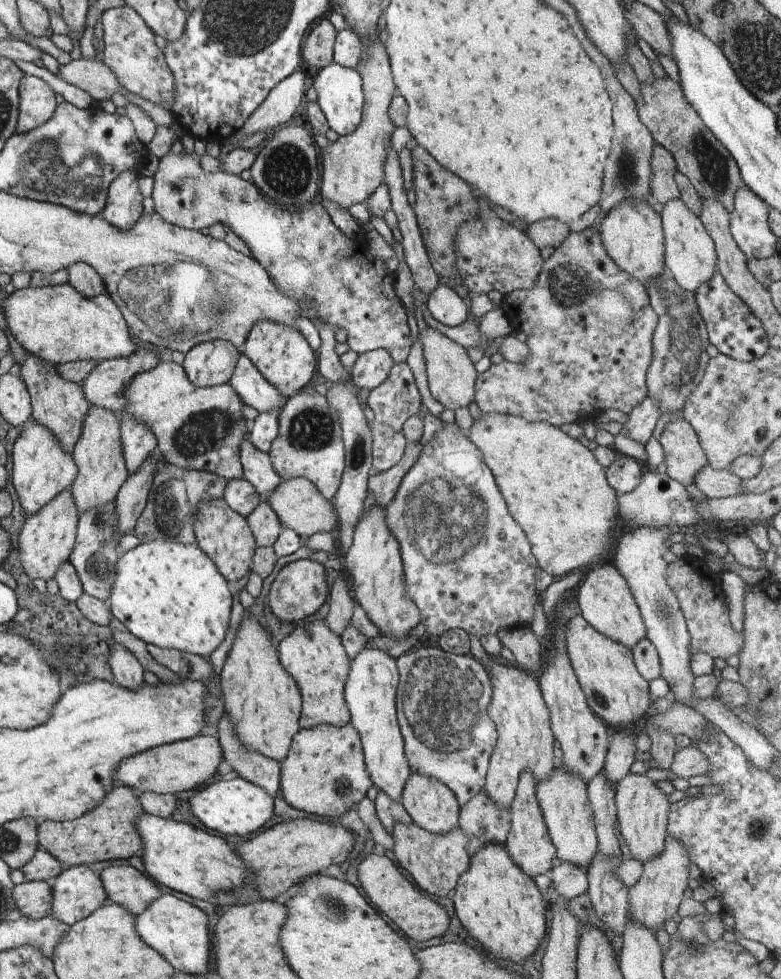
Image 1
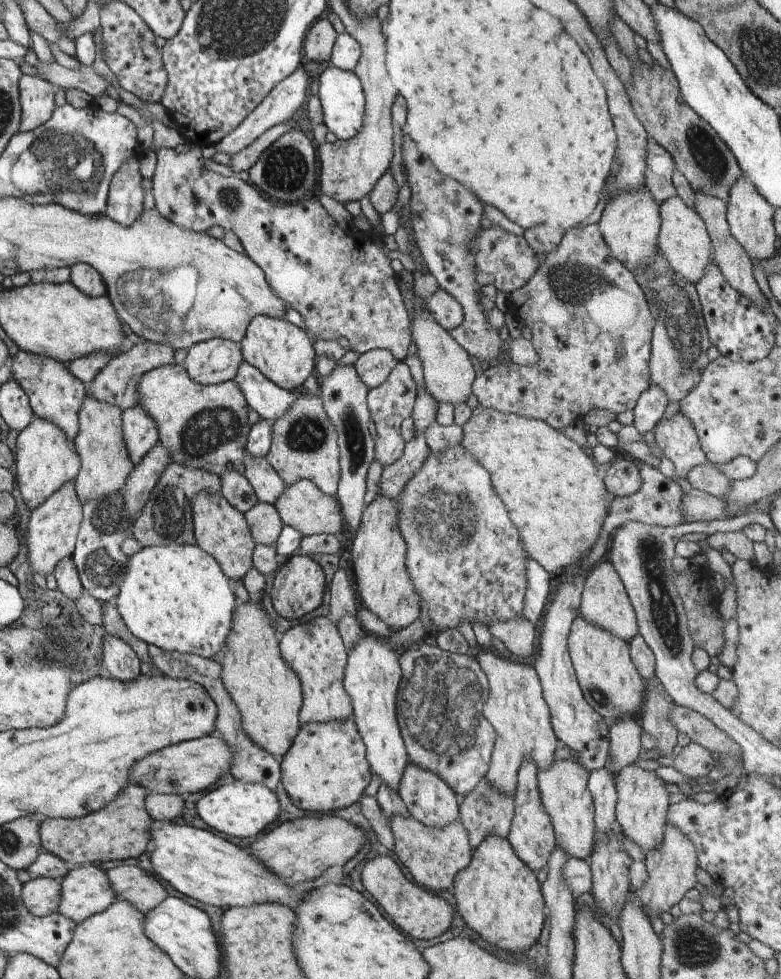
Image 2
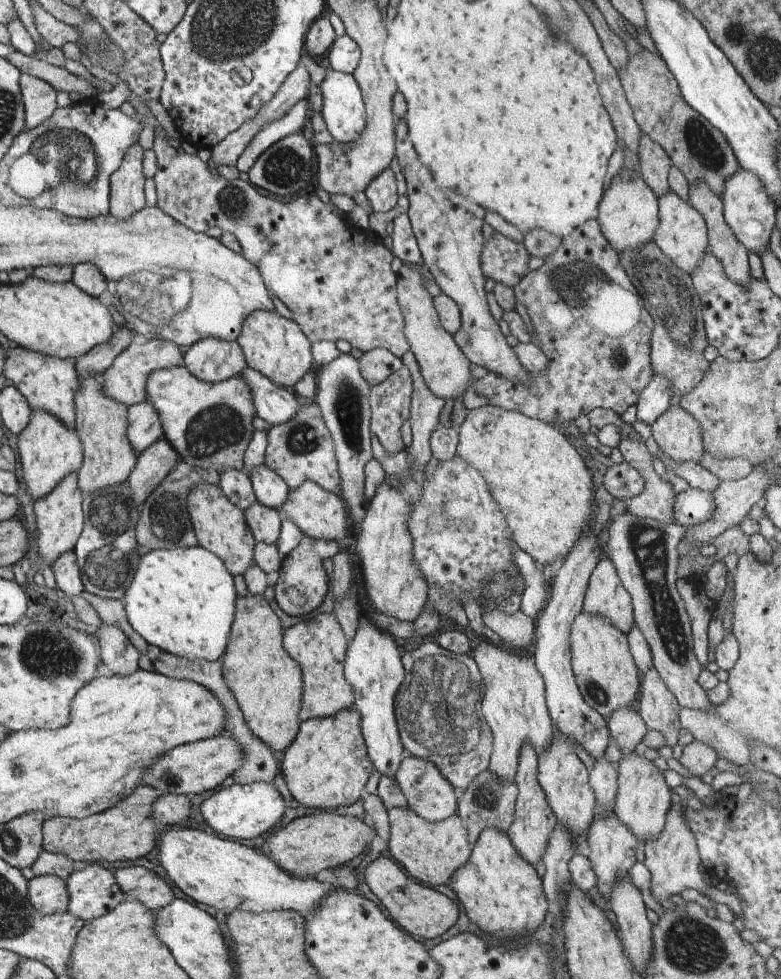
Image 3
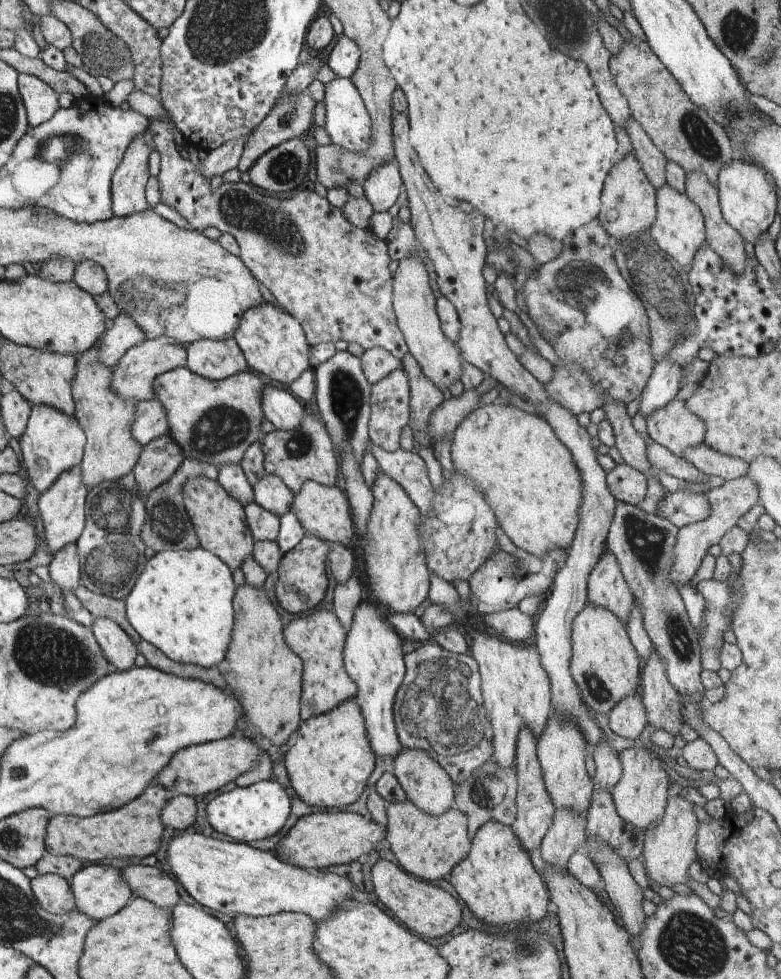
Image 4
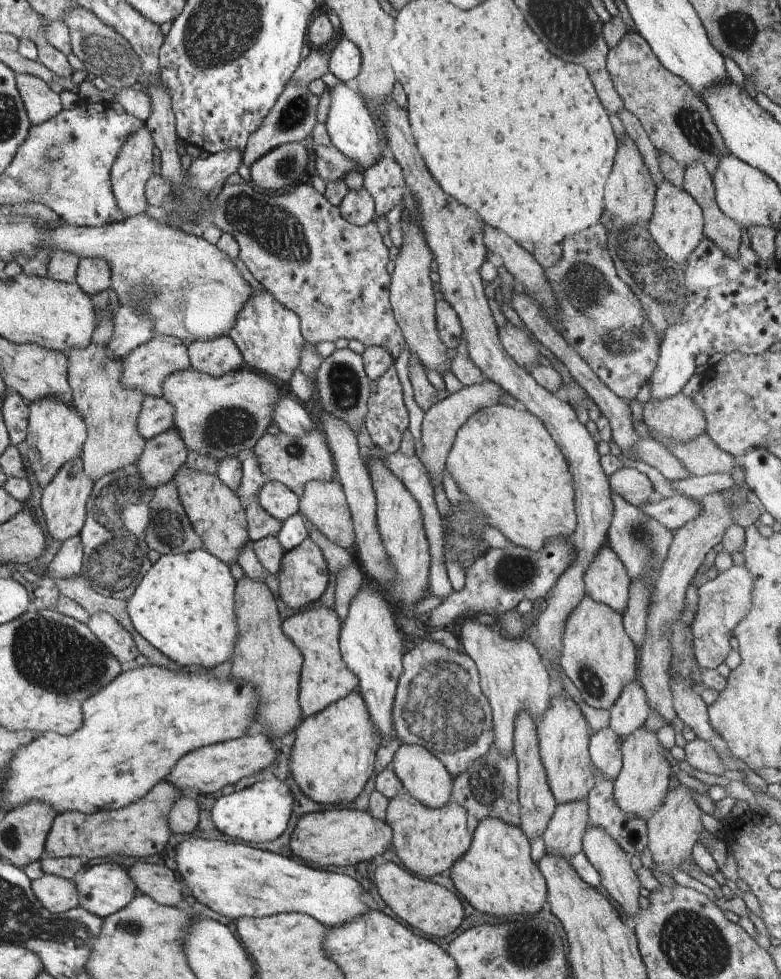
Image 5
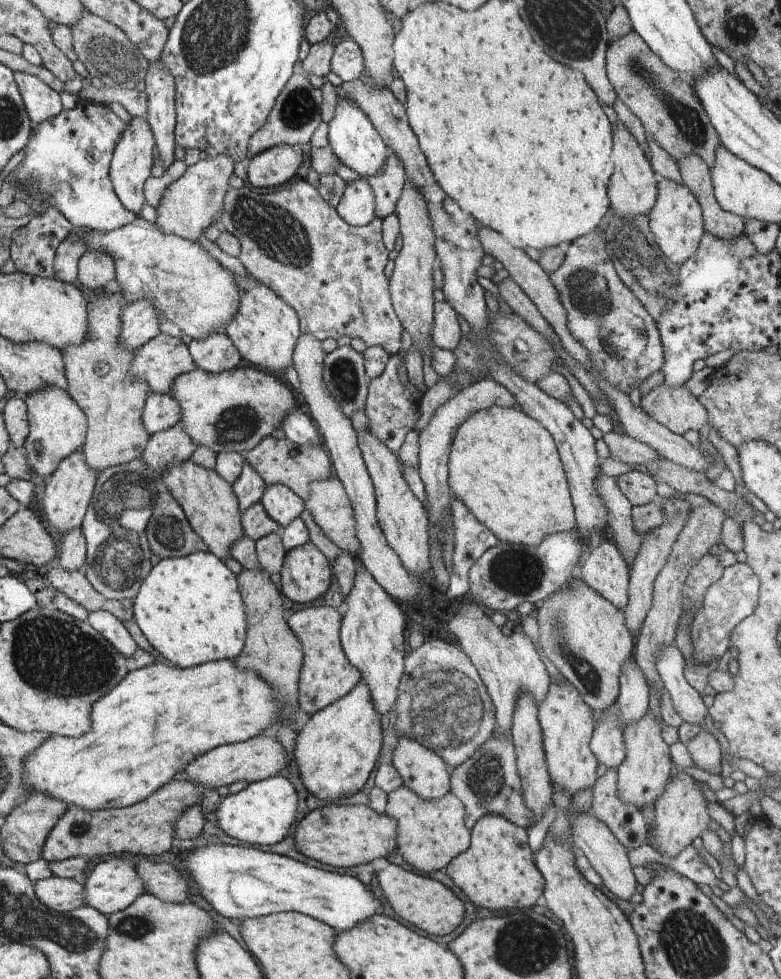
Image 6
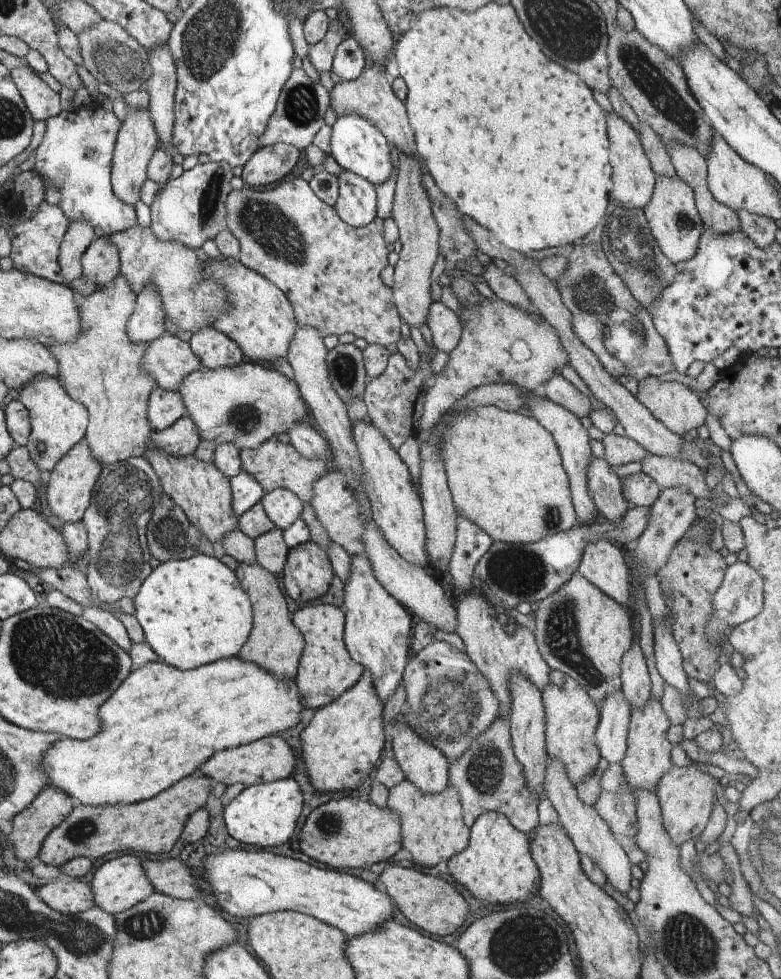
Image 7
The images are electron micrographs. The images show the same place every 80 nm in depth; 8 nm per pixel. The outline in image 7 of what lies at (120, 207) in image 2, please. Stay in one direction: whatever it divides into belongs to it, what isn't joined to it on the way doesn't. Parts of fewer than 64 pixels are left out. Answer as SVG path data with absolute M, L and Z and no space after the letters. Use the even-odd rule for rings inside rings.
M130 107L127 111L123 128L120 129L118 140L115 142L114 166L112 167L111 182L115 193L124 202L136 206L140 198L140 188L147 178L147 168L151 156L156 152L158 137L154 132L154 119L148 109L135 109Z

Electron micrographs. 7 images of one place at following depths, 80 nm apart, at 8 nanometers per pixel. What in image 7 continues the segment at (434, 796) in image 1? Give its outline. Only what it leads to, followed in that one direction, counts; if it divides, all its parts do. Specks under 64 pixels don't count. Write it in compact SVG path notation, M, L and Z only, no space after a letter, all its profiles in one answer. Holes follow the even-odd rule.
M400 721L398 735L393 738L393 752L397 763L404 771L405 778L422 792L439 793L449 785L450 760L446 758L444 753L441 753L437 746L432 746L432 743L420 738L420 735L416 734L412 727L402 721Z

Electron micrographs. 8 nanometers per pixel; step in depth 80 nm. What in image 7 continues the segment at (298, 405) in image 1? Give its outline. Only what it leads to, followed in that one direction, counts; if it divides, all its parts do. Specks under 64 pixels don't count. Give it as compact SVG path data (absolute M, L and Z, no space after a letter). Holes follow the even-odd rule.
M277 437L268 439L256 449L240 449L239 453L242 471L255 478L263 490L288 489L295 495L301 495L305 501L313 496L313 484L324 476L329 466L322 459L304 458L291 444L286 445L278 441Z

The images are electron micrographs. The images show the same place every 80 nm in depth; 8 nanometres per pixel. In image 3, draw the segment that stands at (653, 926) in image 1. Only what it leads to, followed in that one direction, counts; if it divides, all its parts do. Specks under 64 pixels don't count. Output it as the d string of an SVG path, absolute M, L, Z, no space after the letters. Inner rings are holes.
M685 803L672 805L665 816L665 825L662 832L652 839L644 842L645 858L644 864L651 872L651 893L657 902L668 905L668 897L672 894L679 894L686 888L697 890L700 894L705 894L710 886L700 871L703 870L697 840L689 827L687 820L683 817Z

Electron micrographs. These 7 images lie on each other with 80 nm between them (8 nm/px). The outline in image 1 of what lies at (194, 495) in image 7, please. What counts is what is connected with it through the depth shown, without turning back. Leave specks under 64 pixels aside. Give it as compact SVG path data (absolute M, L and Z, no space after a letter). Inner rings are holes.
M223 498L200 500L198 504L194 522L197 545L212 559L225 579L232 582L240 580L249 574L257 546L248 521L243 515L232 510Z

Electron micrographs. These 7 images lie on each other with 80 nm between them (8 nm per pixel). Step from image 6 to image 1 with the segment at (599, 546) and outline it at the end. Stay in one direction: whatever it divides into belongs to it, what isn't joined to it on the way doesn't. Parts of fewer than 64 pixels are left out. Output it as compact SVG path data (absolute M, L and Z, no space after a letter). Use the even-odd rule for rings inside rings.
M610 564L591 570L578 590L577 604L580 614L598 632L633 650L638 641L646 636L646 625L626 579L618 572L619 570Z

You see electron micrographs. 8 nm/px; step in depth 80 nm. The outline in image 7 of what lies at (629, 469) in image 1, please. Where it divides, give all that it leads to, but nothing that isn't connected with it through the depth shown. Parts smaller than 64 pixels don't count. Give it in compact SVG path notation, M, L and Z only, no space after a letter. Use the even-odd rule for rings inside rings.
M642 471L622 479L623 496L634 506L651 506L660 496L659 484Z

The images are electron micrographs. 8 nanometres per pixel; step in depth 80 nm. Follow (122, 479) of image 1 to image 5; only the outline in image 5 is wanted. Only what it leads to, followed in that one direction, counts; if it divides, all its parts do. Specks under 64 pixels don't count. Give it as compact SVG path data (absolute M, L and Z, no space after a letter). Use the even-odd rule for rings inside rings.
M100 311L99 329L94 340L83 349L70 349L69 382L73 392L73 405L79 410L87 423L87 442L80 454L83 469L95 481L105 474L118 469L134 466L143 456L147 441L139 433L139 414L143 410L145 394L140 389L129 389L121 382L124 358L115 359L107 354L107 344L114 334L114 317L106 311Z

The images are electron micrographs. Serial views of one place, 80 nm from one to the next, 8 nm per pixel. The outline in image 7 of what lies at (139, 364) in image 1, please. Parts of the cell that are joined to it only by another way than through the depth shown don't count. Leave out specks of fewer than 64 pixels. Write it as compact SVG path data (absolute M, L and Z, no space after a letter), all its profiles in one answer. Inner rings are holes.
M168 332L149 343L143 356L143 367L156 379L160 388L171 391L178 391L190 373L204 368L191 349L191 343Z

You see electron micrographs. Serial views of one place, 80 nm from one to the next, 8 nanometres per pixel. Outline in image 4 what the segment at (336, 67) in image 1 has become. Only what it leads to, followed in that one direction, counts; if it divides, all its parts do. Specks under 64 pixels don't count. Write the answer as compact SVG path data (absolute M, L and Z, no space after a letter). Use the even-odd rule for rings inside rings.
M337 76L332 82L325 84L325 99L323 101L327 110L325 129L332 144L353 153L365 151L371 140L373 126L366 105L352 79Z

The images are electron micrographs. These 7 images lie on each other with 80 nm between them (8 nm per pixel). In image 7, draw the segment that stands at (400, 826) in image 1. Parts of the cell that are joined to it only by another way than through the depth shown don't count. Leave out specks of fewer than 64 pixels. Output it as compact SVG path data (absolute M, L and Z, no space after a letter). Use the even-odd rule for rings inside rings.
M404 779L389 790L387 807L400 813L403 854L420 866L435 866L439 862L448 861L450 857L462 852L469 843L470 828L463 819L461 796L455 786L448 785L439 793L425 793L414 786L408 779Z

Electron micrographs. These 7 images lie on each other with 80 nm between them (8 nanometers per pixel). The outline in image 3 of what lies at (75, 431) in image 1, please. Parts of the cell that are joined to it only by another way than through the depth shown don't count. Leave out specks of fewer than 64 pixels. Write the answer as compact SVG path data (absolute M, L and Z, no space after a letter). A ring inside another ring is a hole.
M15 344L4 350L3 373L8 380L14 382L14 386L27 398L32 408L44 409L56 415L68 426L75 426L75 398L82 384L75 358L61 359L50 355L45 355L23 346Z

